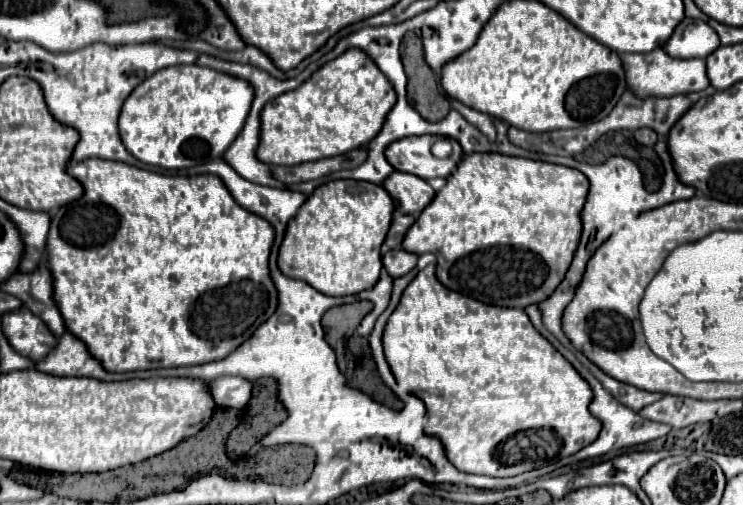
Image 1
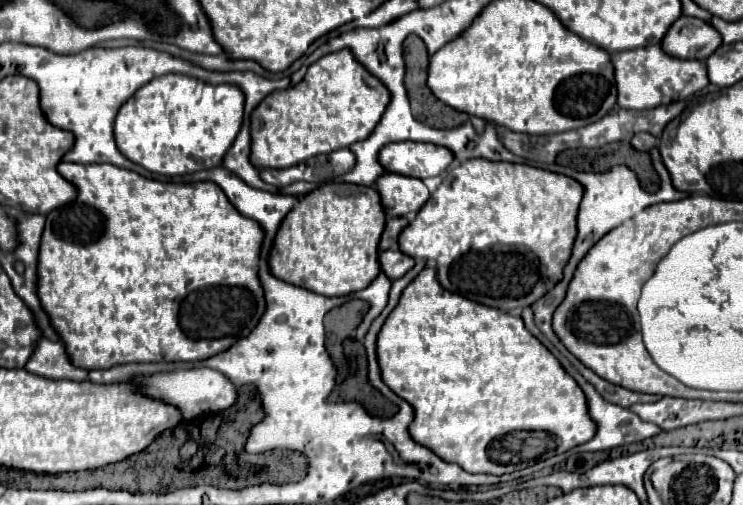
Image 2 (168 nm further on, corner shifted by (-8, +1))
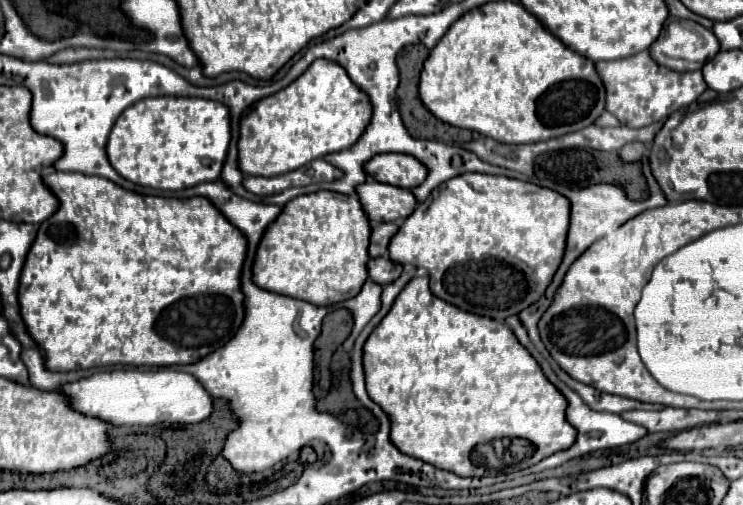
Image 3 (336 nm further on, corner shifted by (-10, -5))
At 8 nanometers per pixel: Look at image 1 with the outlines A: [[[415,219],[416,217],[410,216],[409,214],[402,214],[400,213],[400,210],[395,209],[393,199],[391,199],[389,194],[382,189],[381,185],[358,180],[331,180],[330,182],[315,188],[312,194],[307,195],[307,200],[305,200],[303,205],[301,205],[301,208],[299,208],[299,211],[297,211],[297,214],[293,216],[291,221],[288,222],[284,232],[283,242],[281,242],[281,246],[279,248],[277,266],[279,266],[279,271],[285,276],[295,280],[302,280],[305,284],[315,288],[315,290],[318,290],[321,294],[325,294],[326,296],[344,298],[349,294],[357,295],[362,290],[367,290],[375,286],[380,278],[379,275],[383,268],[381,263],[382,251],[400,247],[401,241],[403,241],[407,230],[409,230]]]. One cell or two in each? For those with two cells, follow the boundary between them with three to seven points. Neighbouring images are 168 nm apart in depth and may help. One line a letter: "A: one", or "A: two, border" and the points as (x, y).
A: two, border (394, 208), (389, 227), (382, 241), (382, 250)

